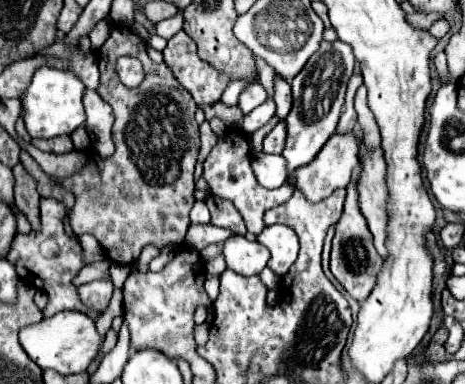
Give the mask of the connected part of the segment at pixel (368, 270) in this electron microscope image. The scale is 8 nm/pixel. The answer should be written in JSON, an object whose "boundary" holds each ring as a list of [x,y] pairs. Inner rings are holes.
{"boundary":[[[353,173],[351,183],[347,185],[347,199],[345,199],[345,209],[341,219],[335,225],[335,237],[333,237],[333,249],[331,249],[331,273],[335,275],[335,279],[345,287],[345,291],[357,299],[359,303],[363,303],[367,299],[367,295],[371,293],[377,273],[383,265],[383,259],[379,257],[379,253],[373,247],[373,237],[367,229],[367,223],[363,219],[363,215],[359,213],[359,201],[357,201],[357,173]]]}

